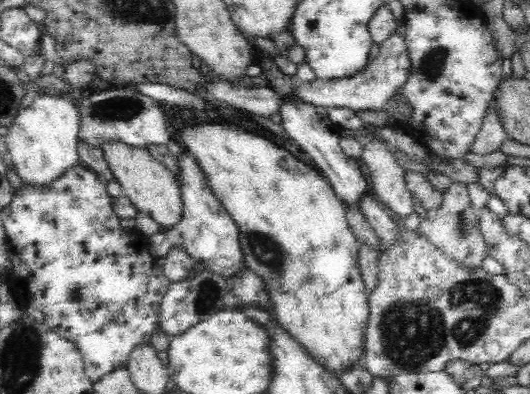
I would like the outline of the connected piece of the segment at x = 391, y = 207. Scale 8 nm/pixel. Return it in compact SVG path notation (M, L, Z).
M376 138L374 142L363 146L360 160L373 180L377 200L392 216L404 220L414 214L413 195L405 187L405 171L396 166L389 156L387 145L382 139Z

